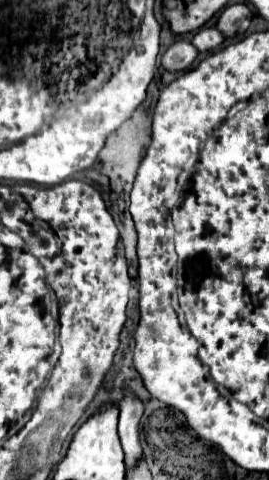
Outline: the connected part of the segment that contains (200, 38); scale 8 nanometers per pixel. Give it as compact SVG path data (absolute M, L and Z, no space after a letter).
M202 27L194 35L194 45L198 51L210 51L224 41L224 35L216 27Z

